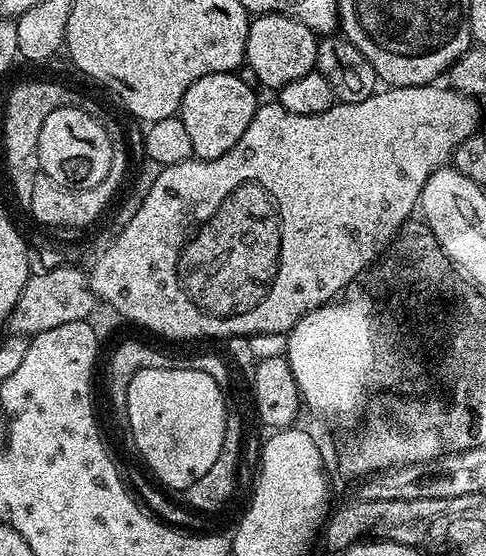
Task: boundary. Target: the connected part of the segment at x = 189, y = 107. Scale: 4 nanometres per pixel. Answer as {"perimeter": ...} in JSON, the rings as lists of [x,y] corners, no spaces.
{"perimeter":[[[215,72],[198,78],[186,90],[178,113],[190,137],[192,155],[198,160],[222,158],[246,134],[246,126],[254,118],[258,107],[257,89],[242,82],[236,72]]]}

